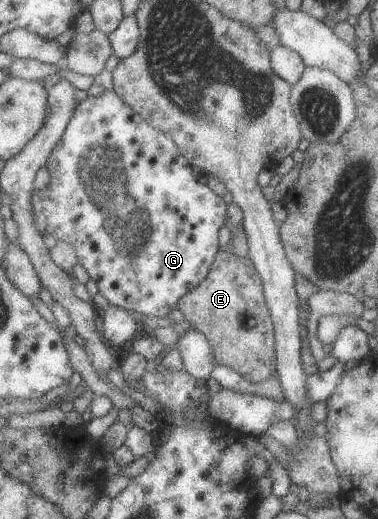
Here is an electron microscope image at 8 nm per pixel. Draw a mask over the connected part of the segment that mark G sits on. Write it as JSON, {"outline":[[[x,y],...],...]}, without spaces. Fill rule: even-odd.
{"outline":[[[107,89],[99,96],[89,95],[77,105],[65,134],[47,161],[47,169],[50,174],[48,185],[41,190],[35,189],[32,196],[36,227],[43,236],[53,235],[59,241],[73,244],[78,252],[80,264],[87,270],[91,280],[97,283],[100,294],[110,305],[123,307],[128,311],[135,310],[146,316],[163,318],[171,311],[177,310],[179,301],[188,292],[197,288],[210,274],[214,260],[221,251],[219,230],[223,228],[227,217],[229,218],[229,205],[223,195],[213,192],[209,186],[198,179],[194,166],[186,156],[183,156],[173,137],[149,124],[114,89]]]}

